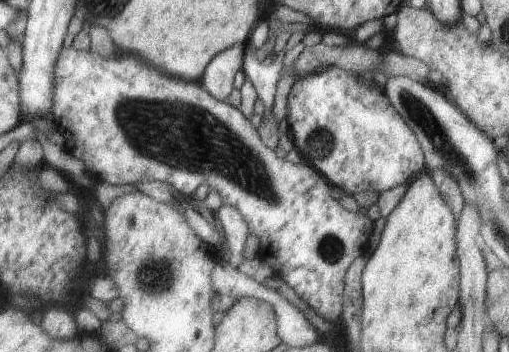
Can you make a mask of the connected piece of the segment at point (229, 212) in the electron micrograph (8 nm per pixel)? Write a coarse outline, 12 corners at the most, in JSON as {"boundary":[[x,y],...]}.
{"boundary":[[236,207],[214,215],[230,246],[230,265],[245,260],[250,229]]}

